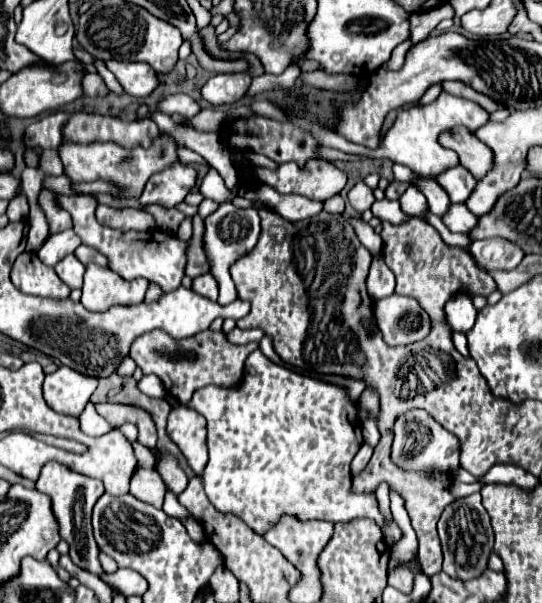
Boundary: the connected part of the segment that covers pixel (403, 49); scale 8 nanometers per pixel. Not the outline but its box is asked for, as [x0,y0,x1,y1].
[383,41,411,71]

